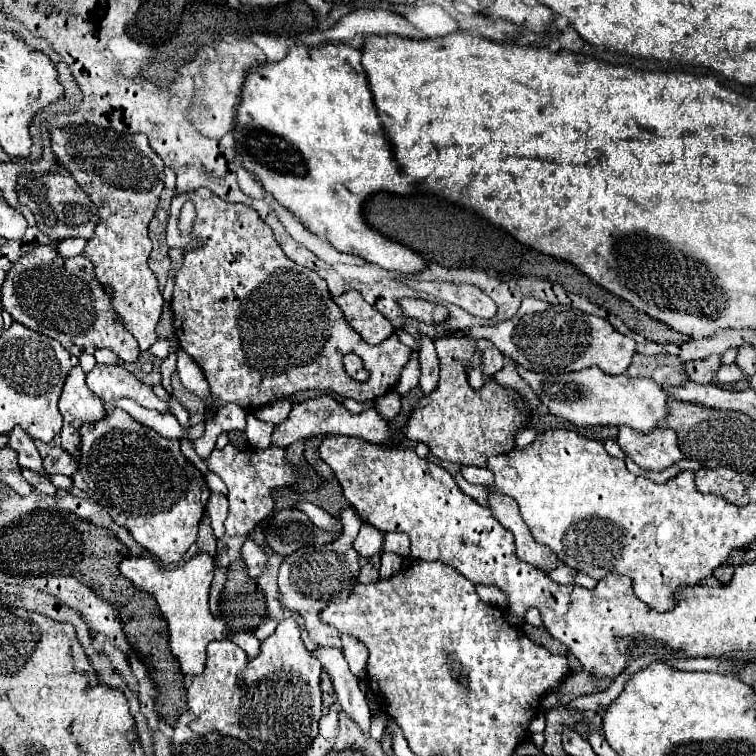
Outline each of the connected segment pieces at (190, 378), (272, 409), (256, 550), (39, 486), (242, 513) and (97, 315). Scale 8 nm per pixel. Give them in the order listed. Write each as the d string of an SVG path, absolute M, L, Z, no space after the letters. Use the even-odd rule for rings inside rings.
M185 351L177 353L177 373L181 377L181 383L197 393L203 401L209 397L209 387L207 387L207 377L201 371L201 367L191 359L191 355L185 355Z
M281 399L281 401L277 401L277 403L269 405L269 407L261 407L261 409L253 411L253 413L259 419L263 419L263 421L269 421L269 423L279 425L279 423L283 423L287 419L289 411L291 411L291 401L289 399Z
M247 539L241 547L241 555L243 555L243 561L247 563L249 575L259 577L261 571L263 571L263 565L267 561L267 555L263 553L263 547L257 545L253 539Z
M23 469L21 471L23 477L41 493L47 493L47 495L57 495L57 487L53 485L53 481L49 479L49 475L43 475L43 473L37 473L37 471L29 471L29 469Z
M229 443L227 447L215 449L209 455L207 467L209 471L217 473L229 489L229 517L225 519L225 529L229 535L249 535L249 531L273 511L273 493L299 485L303 477L287 459L287 451L275 445L267 449L237 449Z
M55 245L35 247L13 265L13 271L7 273L1 289L1 303L15 321L37 333L57 339L69 353L77 357L107 347L115 351L121 361L131 363L141 353L137 341L119 323L115 323L111 299L95 279L95 267L85 255L65 259L57 253Z

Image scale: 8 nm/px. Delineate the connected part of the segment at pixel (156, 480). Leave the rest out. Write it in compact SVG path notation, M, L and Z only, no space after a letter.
M113 409L107 419L81 429L81 469L73 475L75 485L103 505L115 523L129 529L133 539L151 551L163 565L181 561L185 551L197 539L197 525L209 501L205 477L181 455L177 439L165 439L151 427L131 419L123 409Z

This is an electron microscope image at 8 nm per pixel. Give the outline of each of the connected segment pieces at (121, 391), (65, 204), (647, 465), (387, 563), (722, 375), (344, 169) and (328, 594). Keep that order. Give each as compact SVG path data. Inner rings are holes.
M97 363L87 373L87 387L99 395L103 401L119 401L119 399L133 399L141 407L168 412L168 403L161 401L151 387L147 387L141 379L133 377L121 365L101 365Z
M23 173L19 177L19 199L25 203L31 213L35 215L35 221L39 229L53 237L53 239L67 239L67 237L83 237L91 239L95 233L95 227L99 223L97 205L89 199L89 195L77 185L77 181L71 175L61 173L47 173L47 175L33 175Z
M621 427L617 443L627 457L631 457L641 469L647 471L663 471L683 459L677 433L673 429L657 427L657 431L641 435L637 431L629 431L629 427Z
M383 555L381 557L381 567L379 567L379 577L381 579L387 579L391 575L395 575L401 567L401 557L399 555Z
M731 363L731 365L723 365L717 371L715 383L735 383L735 381L741 381L741 379L745 379L745 373L739 369L737 363Z
M325 43L321 47L293 45L281 61L251 67L245 73L239 105L235 107L233 137L237 143L237 159L251 171L267 193L291 211L313 235L327 239L337 251L359 255L387 271L417 273L425 269L425 259L401 243L389 241L371 229L361 215L363 201L377 191L397 195L415 193L391 155L391 147L377 119L373 97L361 67L361 51L349 45Z
M349 507L341 513L341 523L343 523L343 535L333 545L297 549L289 557L285 557L285 561L279 567L279 589L281 589L283 605L291 611L301 613L301 617L305 619L309 637L323 647L341 647L341 637L335 627L321 621L321 611L329 599L349 597L361 571L359 553L353 549L353 541L361 527L361 519Z

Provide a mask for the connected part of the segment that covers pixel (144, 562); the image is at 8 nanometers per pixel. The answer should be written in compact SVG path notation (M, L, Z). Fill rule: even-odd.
M197 553L185 565L175 569L159 567L151 557L127 557L121 561L119 571L133 581L139 589L153 593L163 617L167 619L171 651L179 659L179 667L185 675L199 675L205 669L207 661L207 643L213 639L227 639L229 631L221 617L211 615L209 611L209 589L217 569L217 557L207 553Z

